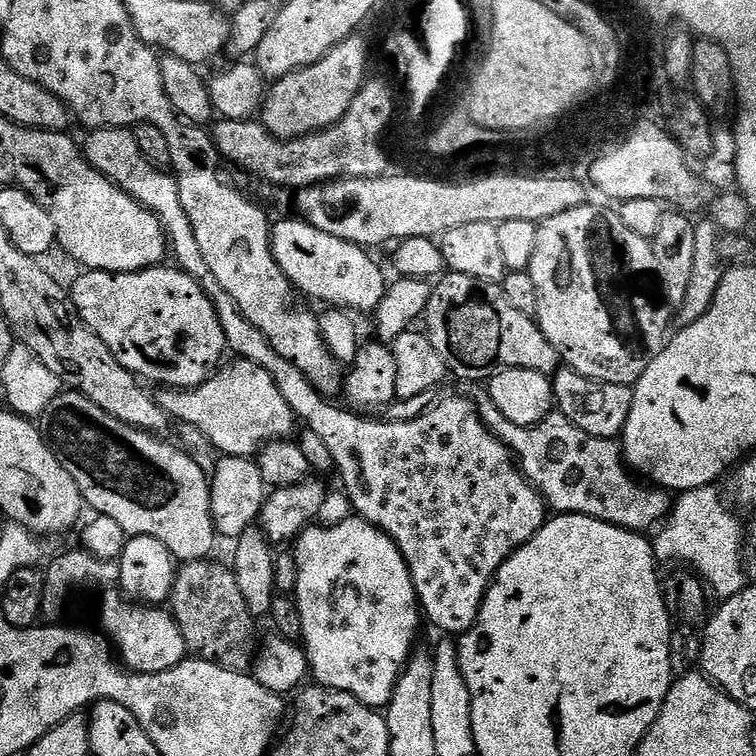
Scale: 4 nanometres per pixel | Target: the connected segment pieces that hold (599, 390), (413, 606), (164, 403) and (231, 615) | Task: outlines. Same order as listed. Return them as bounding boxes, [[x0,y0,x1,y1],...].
[[551,366,633,440],[294,514,422,709],[154,358,298,458],[169,561,256,673]]

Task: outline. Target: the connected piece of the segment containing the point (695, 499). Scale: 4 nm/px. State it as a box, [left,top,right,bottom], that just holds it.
[654,486,746,598]

